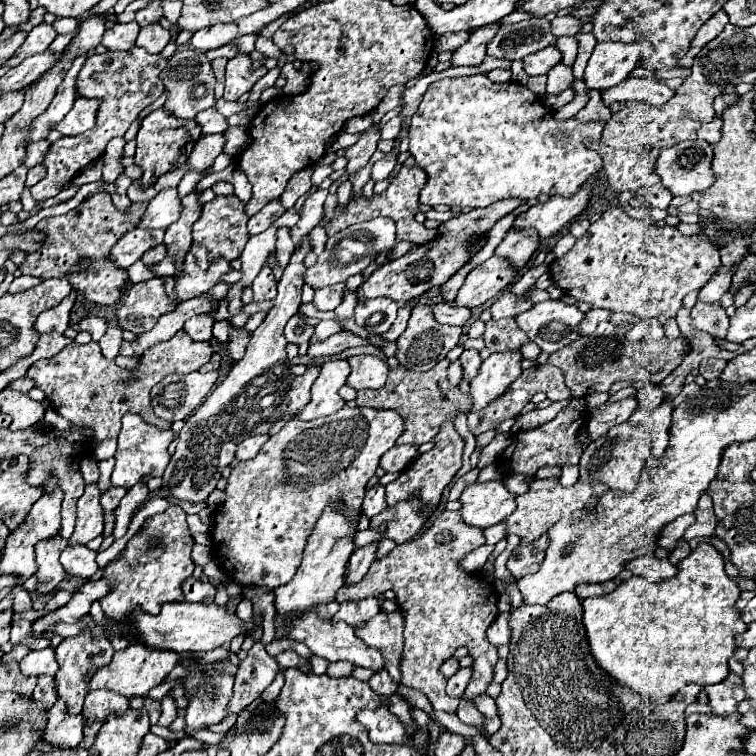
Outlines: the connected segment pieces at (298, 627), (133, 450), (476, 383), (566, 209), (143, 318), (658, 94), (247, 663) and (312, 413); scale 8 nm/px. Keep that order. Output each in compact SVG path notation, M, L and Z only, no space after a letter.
M311 609L311 613L303 613L303 615L291 619L291 629L289 629L289 633L287 633L287 639L305 643L305 645L313 651L313 655L319 655L319 657L327 659L329 663L349 661L349 663L353 663L353 665L367 667L367 669L373 669L373 671L381 671L381 669L385 667L383 653L381 653L379 649L367 647L359 637L355 637L353 627L349 627L349 625L343 623L343 621L337 621L337 623L335 623L335 621L323 621L323 619L319 619L319 615L315 613L315 609Z
M127 413L123 417L123 427L119 433L119 445L115 453L115 471L113 471L111 483L121 485L121 487L133 487L135 483L149 481L151 477L161 477L171 459L167 447L173 439L175 439L175 433L171 429L161 431L155 425L143 421L141 415Z
M521 351L491 353L479 367L479 373L471 379L473 411L489 405L491 399L503 395L507 387L521 375Z
M589 183L571 197L551 197L547 203L533 205L527 213L521 213L515 219L513 227L517 227L517 229L537 227L541 239L553 237L587 207L593 187L595 187L595 183Z
M153 277L149 281L131 285L115 309L117 325L135 335L155 327L163 313L171 313L175 305L165 297L165 281Z
M651 77L643 79L625 79L619 85L607 89L601 93L603 103L609 107L615 101L649 101L651 105L663 105L673 97L673 89L669 89L665 83L659 83Z
M255 643L247 657L241 661L235 675L233 697L227 707L229 715L239 715L247 705L251 705L275 679L279 667L271 655L267 655L263 643Z
M331 359L321 365L321 373L317 381L311 387L311 403L297 415L303 421L325 417L335 413L339 407L345 405L345 401L339 397L341 385L345 385L347 375L351 373L347 359Z

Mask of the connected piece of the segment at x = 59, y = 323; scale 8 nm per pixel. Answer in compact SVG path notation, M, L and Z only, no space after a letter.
M71 291L71 295L65 297L65 301L61 301L57 307L49 309L47 313L41 313L37 317L37 323L35 323L35 329L43 335L43 333L51 333L51 331L57 331L57 333L63 333L67 327L69 327L69 313L73 309L73 303L77 299L77 291Z

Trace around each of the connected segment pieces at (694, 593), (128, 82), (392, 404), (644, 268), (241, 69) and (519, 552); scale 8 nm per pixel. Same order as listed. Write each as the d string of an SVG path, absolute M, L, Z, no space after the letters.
M699 543L697 549L677 565L677 569L679 573L671 581L649 581L632 574L631 579L623 581L615 591L583 601L583 621L591 653L599 667L621 685L649 697L653 703L667 703L689 683L705 687L723 681L729 675L727 661L737 649L735 635L747 629L741 611L735 607L741 589L725 573L725 559L711 543Z
M133 47L129 51L117 51L117 53L107 51L103 55L95 53L87 57L77 77L77 95L85 99L93 99L93 97L101 99L97 111L97 123L87 133L81 133L77 137L61 137L51 145L43 161L47 175L45 179L41 179L37 185L31 187L31 195L37 203L55 197L61 191L61 187L69 183L83 167L87 167L91 161L95 161L105 153L105 145L113 137L125 135L125 131L137 119L137 115L163 93L163 81L159 75L165 67L167 67L167 59L163 59L161 55L151 55L139 47Z
M449 359L439 361L431 371L409 371L405 367L389 369L389 379L381 389L363 389L357 391L357 405L359 407L375 407L375 409L397 409L405 419L405 433L397 439L399 445L413 443L421 445L427 443L439 433L443 421L455 421L459 413L471 411L471 395L461 393L459 387L453 387L447 379Z
M611 207L595 223L591 223L587 233L577 239L569 253L549 265L549 275L553 283L563 289L563 293L579 301L587 301L591 307L635 313L643 319L657 317L661 323L665 323L669 317L677 315L683 297L689 291L703 287L719 269L719 265L719 251L709 241L701 239L701 235L685 237L675 227L657 225L653 221L637 221L631 219L623 209Z
M245 53L229 59L227 63L227 81L225 81L225 101L237 101L241 95L249 93L251 87L267 73L265 67L253 69L251 59Z
M543 535L533 543L527 545L519 545L515 547L515 551L511 553L509 561L507 561L507 569L515 579L521 579L529 573L535 573L539 569L539 565L543 563L545 551L549 545L549 537Z

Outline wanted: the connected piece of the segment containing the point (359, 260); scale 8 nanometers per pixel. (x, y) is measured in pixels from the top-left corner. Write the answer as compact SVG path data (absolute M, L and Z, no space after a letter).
M379 217L379 219L371 219L371 221L365 221L365 223L351 225L343 231L339 231L337 235L329 237L325 251L317 257L317 263L303 273L303 281L307 285L311 285L313 289L343 283L351 275L361 273L379 251L391 249L395 245L395 241L397 241L395 239L395 223L387 217Z

